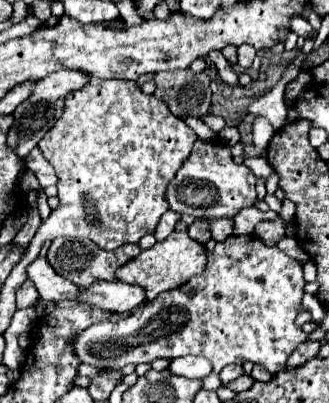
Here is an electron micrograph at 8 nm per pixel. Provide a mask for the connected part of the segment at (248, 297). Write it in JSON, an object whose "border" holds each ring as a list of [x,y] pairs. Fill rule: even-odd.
{"border":[[[253,234],[229,236],[225,242],[219,242],[207,258],[209,262],[199,276],[193,276],[181,288],[163,292],[153,302],[139,306],[127,320],[99,322],[83,330],[73,342],[73,354],[79,362],[97,368],[123,368],[127,364],[147,364],[157,358],[195,354],[211,360],[215,372],[221,372],[227,364],[243,362],[263,364],[271,374],[285,370],[285,362],[291,352],[307,340],[307,334],[295,326],[305,286],[301,264],[283,254],[277,246],[265,246]]]}

